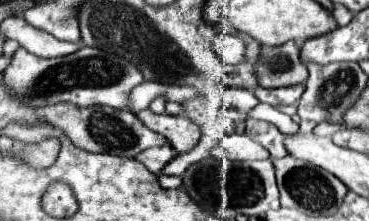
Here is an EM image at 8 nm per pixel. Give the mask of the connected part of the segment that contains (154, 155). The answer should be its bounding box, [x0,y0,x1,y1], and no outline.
[137,144,177,174]

